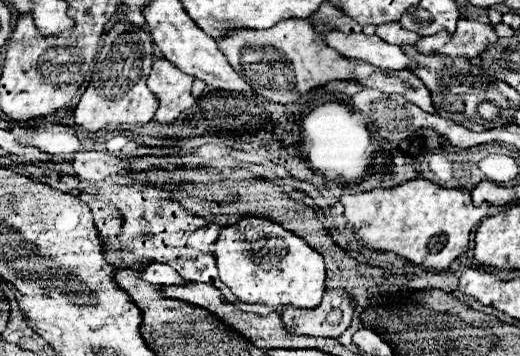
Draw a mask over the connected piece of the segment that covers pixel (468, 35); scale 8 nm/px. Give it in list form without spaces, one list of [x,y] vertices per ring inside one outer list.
[[[462,17],[458,21],[456,33],[448,33],[448,31],[440,31],[432,37],[424,37],[416,43],[416,49],[422,53],[444,53],[450,57],[478,57],[488,45],[494,45],[498,41],[498,35],[494,33],[494,29],[486,23],[474,21],[474,19],[466,19]]]

